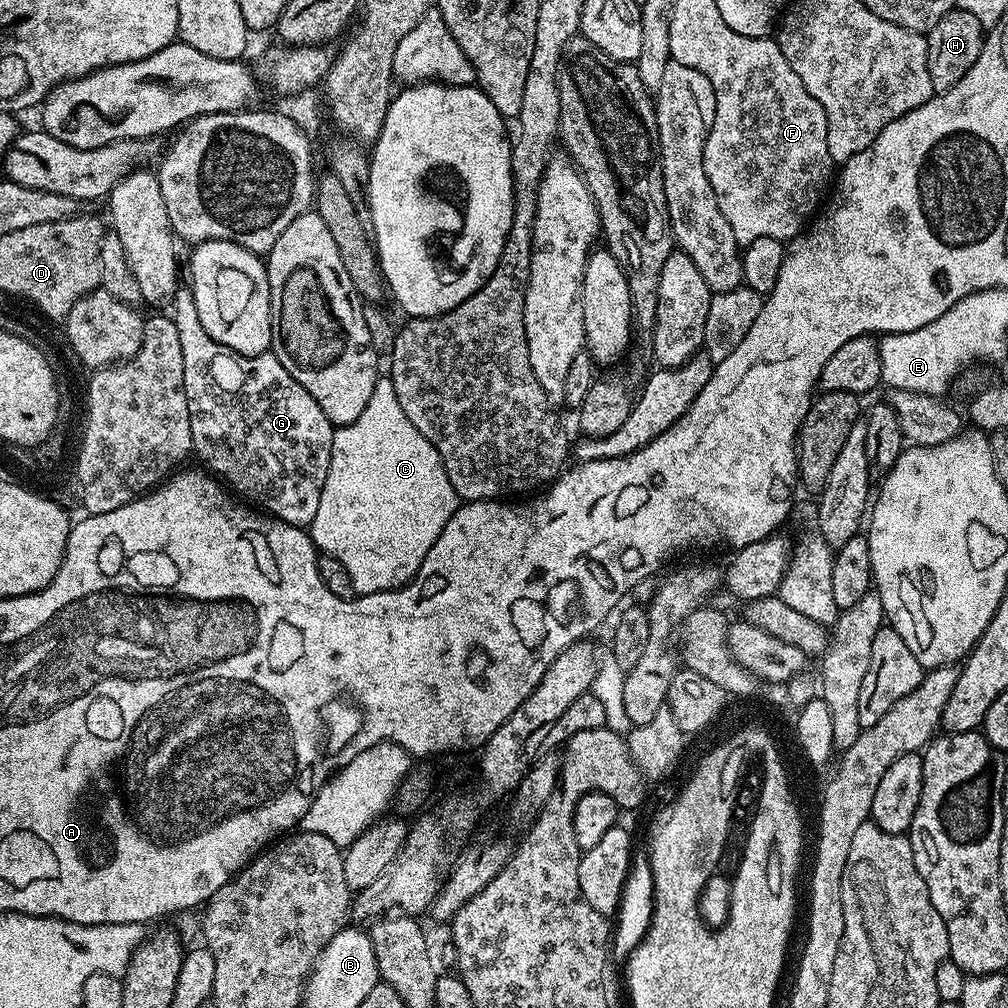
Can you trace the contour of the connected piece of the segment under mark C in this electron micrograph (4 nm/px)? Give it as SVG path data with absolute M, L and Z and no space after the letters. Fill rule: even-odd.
M377 379L374 394L370 394L370 402L366 402L366 410L362 410L362 414L358 414L358 418L354 422L339 425L333 431L330 470L326 474L326 482L322 486L322 498L318 498L318 514L314 514L310 525L313 544L321 553L338 558L338 562L342 562L342 566L346 566L346 574L350 574L350 582L354 582L354 590L357 594L386 592L393 588L403 588L408 581L415 578L418 566L422 566L430 546L434 546L434 542L438 542L438 534L442 534L446 522L456 513L457 507L458 497L454 486L450 486L450 478L446 478L446 470L438 450L434 450L432 443L426 438L422 438L422 434L418 434L414 422L410 422L406 418L402 406L398 406L398 398L394 394L391 379Z

